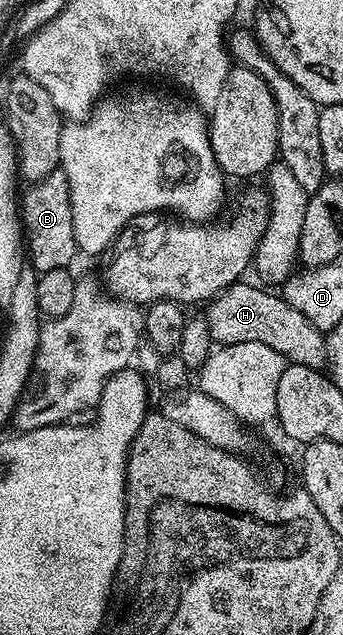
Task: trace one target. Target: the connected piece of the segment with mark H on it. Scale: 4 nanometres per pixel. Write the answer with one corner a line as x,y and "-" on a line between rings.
243,279
236,281
224,293
218,293
206,302
207,329
214,344
224,346
256,341
279,352
287,363
322,370
327,364
325,333
291,307
278,292
245,282

